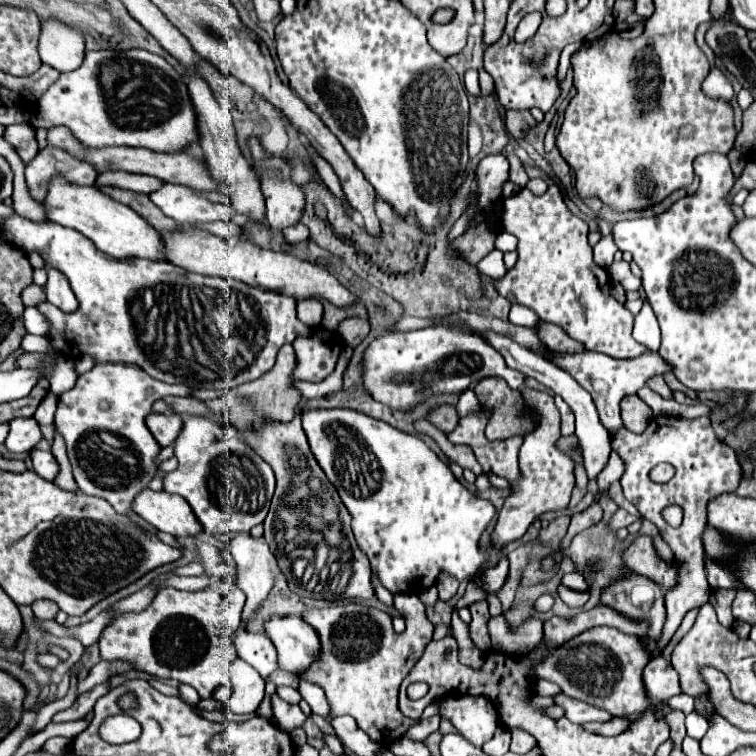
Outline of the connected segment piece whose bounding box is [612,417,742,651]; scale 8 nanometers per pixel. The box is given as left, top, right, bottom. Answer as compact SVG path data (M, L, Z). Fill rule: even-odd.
M656 417L654 421L648 423L642 435L630 433L628 429L616 433L616 437L612 439L612 449L616 449L624 461L624 475L620 479L624 497L638 507L644 519L652 521L658 527L662 539L672 549L676 561L678 577L676 585L666 593L668 619L662 631L662 639L658 641L658 647L662 651L664 645L680 627L684 615L690 609L708 603L710 599L710 587L706 583L706 573L704 573L704 541L702 541L706 529L706 507L708 501L738 489L742 481L742 467L734 455L734 449L714 435L708 417L698 417L698 419ZM662 461L672 463L676 467L676 475L668 483L654 483L648 473L654 465ZM666 505L680 505L684 509L684 521L680 527L676 529L668 527L666 521L662 519L660 511Z

